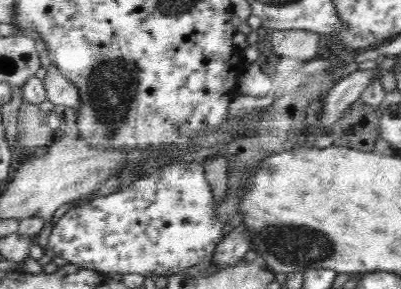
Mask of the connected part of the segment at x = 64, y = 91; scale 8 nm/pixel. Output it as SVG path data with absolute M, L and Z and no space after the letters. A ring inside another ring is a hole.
M55 66L48 67L43 78L47 99L53 104L71 107L76 116L82 115L81 88L69 81Z

